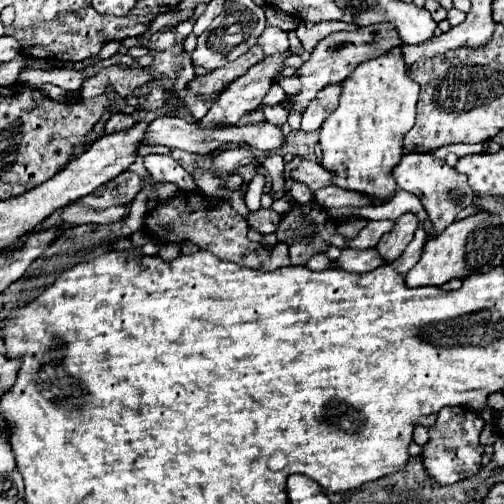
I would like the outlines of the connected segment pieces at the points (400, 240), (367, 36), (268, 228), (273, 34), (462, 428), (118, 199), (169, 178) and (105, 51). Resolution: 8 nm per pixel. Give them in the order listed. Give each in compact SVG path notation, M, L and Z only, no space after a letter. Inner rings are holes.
M406 212L402 214L396 222L392 232L388 232L386 236L382 236L382 240L378 242L376 250L380 252L380 256L388 262L394 262L410 244L410 240L414 238L414 232L418 228L418 218L414 212Z
M390 22L370 24L370 26L364 26L364 28L358 28L356 32L336 32L336 34L326 36L314 48L314 52L310 54L310 60L298 70L298 76L300 76L300 82L302 82L302 92L292 98L294 100L292 110L304 110L306 104L326 84L336 84L340 80L346 80L346 76L352 74L358 64L362 64L366 60L372 60L372 58L378 58L378 56L384 56L396 46L404 46L404 42L400 40L394 24L390 24Z
M260 208L258 212L250 212L248 214L248 226L260 234L272 234L276 228L278 228L278 222L280 222L280 214L276 214L274 210L264 210Z
M267 26L258 38L258 46L262 46L265 56L284 52L289 49L289 40L286 32L274 26Z
M442 408L436 424L428 428L428 432L430 432L430 442L424 446L422 462L428 474L438 484L456 484L460 480L478 474L482 462L482 444L478 442L478 436L482 432L480 416L464 408Z
M122 172L104 186L96 188L90 196L84 196L80 202L92 208L108 206L128 206L140 192L140 178L134 172Z
M150 154L144 156L144 166L150 172L154 182L172 182L180 190L194 190L194 178L172 158L172 156L160 156L160 154Z
M110 41L103 45L101 51L84 61L86 65L94 64L95 62L102 61L112 57L115 53L118 52L118 49L122 45L120 41Z

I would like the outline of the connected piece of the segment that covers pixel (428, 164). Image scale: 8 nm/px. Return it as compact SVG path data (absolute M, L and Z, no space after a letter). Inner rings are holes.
M416 152L406 154L402 158L402 162L394 168L394 180L402 190L420 198L424 210L428 212L430 220L434 222L436 232L442 232L446 226L450 226L454 222L456 214L462 208L470 206L472 198L474 198L474 192L468 186L468 178L464 174L456 172L454 168L450 168L444 160L434 158L430 154L416 154Z

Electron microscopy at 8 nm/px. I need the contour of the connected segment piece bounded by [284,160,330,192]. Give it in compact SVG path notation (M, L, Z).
M302 160L294 170L290 170L290 174L284 172L284 178L286 176L290 176L294 182L306 184L312 192L330 184L330 172L326 172L318 162L308 162L308 160Z

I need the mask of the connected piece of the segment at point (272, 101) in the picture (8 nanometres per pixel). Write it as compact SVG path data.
M274 83L269 90L268 94L263 99L263 104L266 105L276 105L282 102L283 98L286 96L284 90L281 88L279 83Z

